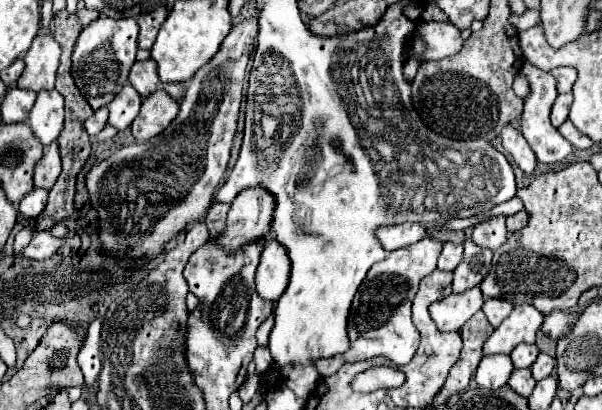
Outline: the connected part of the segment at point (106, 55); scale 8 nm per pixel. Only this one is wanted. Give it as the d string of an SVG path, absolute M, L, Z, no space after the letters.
M105 16L91 22L79 34L75 52L73 52L71 72L73 72L77 88L81 90L81 94L85 96L85 100L91 104L93 110L107 106L117 96L117 92L121 92L121 88L125 86L129 70L135 62L137 34L139 34L139 28L133 18L113 20L113 18L105 18Z

